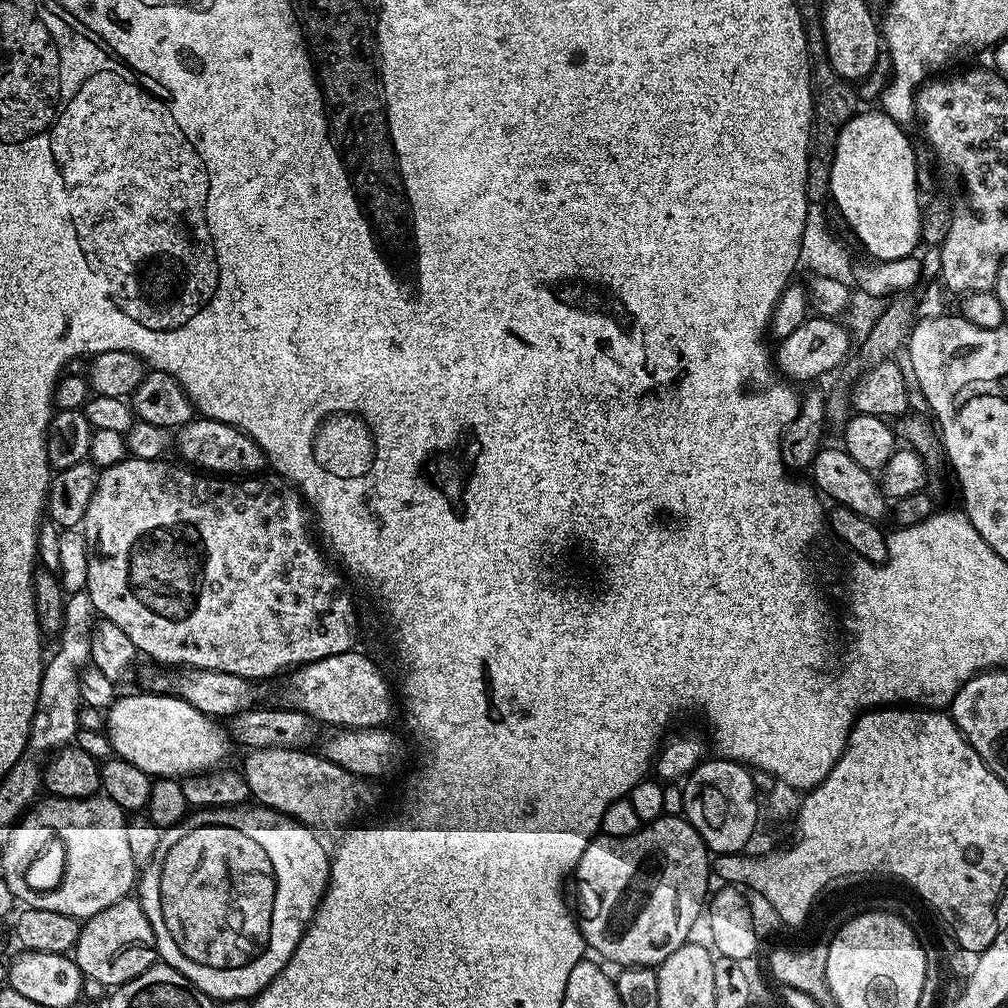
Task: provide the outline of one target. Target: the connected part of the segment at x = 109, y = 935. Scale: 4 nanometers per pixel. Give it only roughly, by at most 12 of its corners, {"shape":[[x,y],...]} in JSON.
{"shape":[[139,899],[89,916],[72,956],[117,988],[159,959]]}

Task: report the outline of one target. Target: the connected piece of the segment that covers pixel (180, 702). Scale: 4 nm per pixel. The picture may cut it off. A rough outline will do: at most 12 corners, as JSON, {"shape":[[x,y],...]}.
{"shape":[[171,693],[107,709],[117,757],[152,778],[219,767],[229,733]]}

